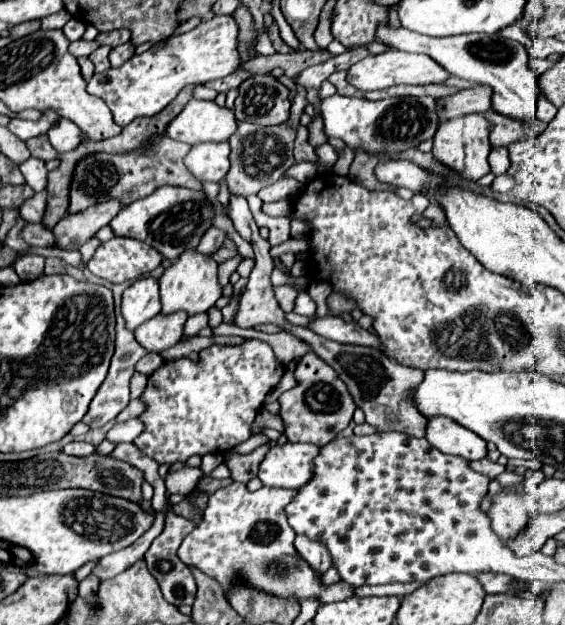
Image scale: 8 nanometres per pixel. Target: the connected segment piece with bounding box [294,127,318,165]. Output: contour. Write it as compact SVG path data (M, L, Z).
M298 127L298 135L296 135L296 147L294 147L294 157L296 161L312 161L318 165L314 147L308 141L308 129L306 127Z

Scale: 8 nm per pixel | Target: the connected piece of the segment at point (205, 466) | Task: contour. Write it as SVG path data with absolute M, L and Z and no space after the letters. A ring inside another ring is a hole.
M204 455L204 457L202 457L202 465L200 465L200 469L204 471L204 475L208 475L208 473L210 473L212 469L216 469L222 461L224 461L222 455Z

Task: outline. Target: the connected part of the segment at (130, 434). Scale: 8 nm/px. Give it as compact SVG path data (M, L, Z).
M128 419L124 423L116 423L110 431L108 431L108 439L110 441L134 441L140 433L144 431L144 423L140 419Z

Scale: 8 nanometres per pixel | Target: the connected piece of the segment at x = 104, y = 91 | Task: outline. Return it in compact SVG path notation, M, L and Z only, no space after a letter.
M216 15L200 23L188 33L176 35L164 43L154 45L142 55L134 55L118 69L96 73L86 91L106 101L114 121L124 127L138 117L152 117L160 113L186 85L210 83L224 79L242 65L238 53L238 25L232 15Z

